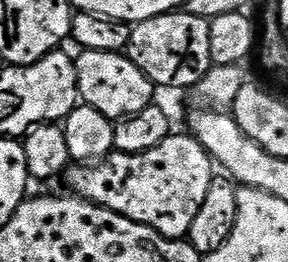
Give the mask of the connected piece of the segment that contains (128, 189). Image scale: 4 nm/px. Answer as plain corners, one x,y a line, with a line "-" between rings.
191,134
183,135
167,136
165,140
158,142
158,146
154,146
154,150
146,150
142,154
113,151
111,156
97,163
69,167
66,173
66,181
68,180
69,186
72,187
69,189
75,195
83,196
98,206
109,208
134,222
150,226
168,240
183,240
187,237
190,226
194,226
194,218
210,191
210,182
214,175
214,161
208,151

